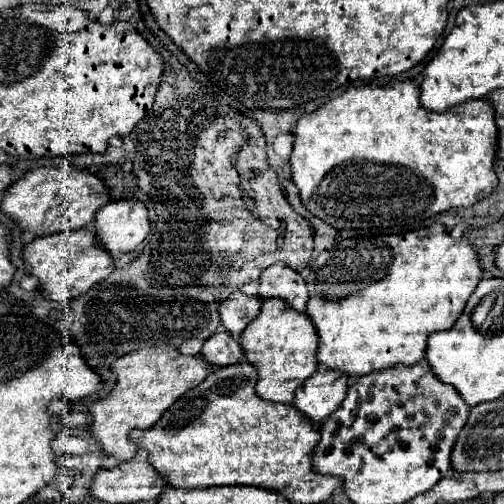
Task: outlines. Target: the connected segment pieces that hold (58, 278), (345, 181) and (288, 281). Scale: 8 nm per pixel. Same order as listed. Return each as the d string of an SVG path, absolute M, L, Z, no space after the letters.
M78 229L68 233L56 233L48 237L36 237L22 249L22 259L28 265L28 273L34 275L40 285L40 295L44 299L66 303L78 295L92 289L98 281L106 279L114 271L114 261L108 253L96 249L92 243L92 231Z
M398 81L392 87L372 87L372 85L352 85L348 87L340 97L324 103L316 111L304 115L298 119L296 127L292 129L294 133L294 149L290 155L290 171L292 171L292 181L298 187L300 201L302 205L318 219L326 221L328 225L336 229L378 229L380 233L402 233L410 231L416 223L434 217L436 213L442 213L446 209L462 209L462 207L472 207L480 199L488 197L492 189L496 187L496 173L492 171L492 161L496 157L496 125L492 123L492 111L488 111L488 103L484 99L468 101L456 107L450 107L444 113L432 113L420 107L420 87L414 85L412 81Z
M276 263L276 265L268 267L266 271L262 271L258 297L260 299L278 297L278 299L286 301L298 313L304 313L308 289L306 289L304 279L298 275L298 271L290 269L284 263Z

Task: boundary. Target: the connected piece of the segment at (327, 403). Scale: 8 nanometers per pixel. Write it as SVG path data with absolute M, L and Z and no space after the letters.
M316 371L312 377L308 377L294 395L292 405L316 427L320 427L322 419L328 419L336 407L340 407L340 399L344 399L344 391L348 377L336 375L336 371Z

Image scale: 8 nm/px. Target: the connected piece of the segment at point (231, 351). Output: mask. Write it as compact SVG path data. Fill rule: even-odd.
M216 331L210 339L206 339L204 347L200 349L200 355L204 361L208 361L214 367L236 365L244 357L240 355L238 339L228 335L226 331Z

